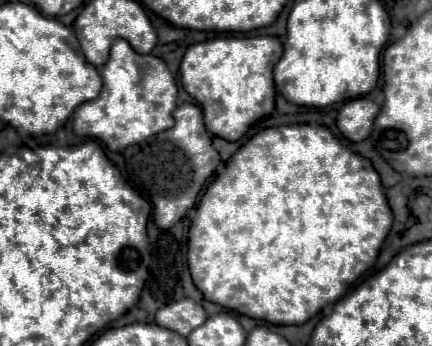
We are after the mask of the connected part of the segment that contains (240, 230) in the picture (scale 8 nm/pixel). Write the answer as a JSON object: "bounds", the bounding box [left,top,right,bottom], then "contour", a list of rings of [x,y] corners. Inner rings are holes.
{"bounds":[187,124,393,324],"contour":[[[309,124],[275,126],[275,128],[259,130],[255,136],[251,136],[249,142],[243,144],[231,156],[231,160],[225,164],[225,170],[205,190],[205,194],[197,206],[197,214],[189,226],[187,262],[189,262],[191,278],[193,278],[195,286],[203,292],[205,300],[221,304],[223,308],[229,308],[239,315],[267,320],[271,324],[303,324],[311,316],[321,312],[323,306],[337,302],[353,286],[353,282],[367,268],[373,266],[373,262],[377,260],[377,254],[381,250],[381,244],[391,230],[391,222],[393,222],[393,214],[387,204],[379,174],[375,172],[375,168],[371,166],[371,162],[367,158],[341,146],[341,142],[325,126],[317,126],[317,128],[313,128]]]}

